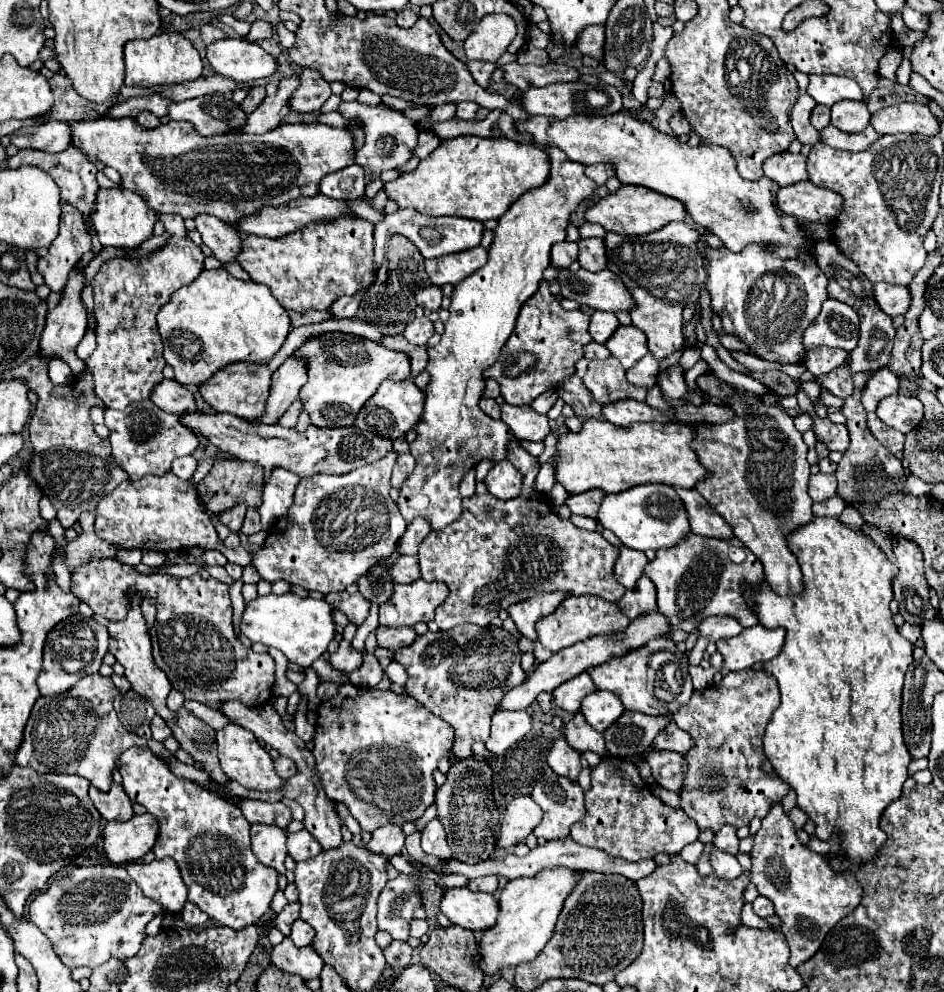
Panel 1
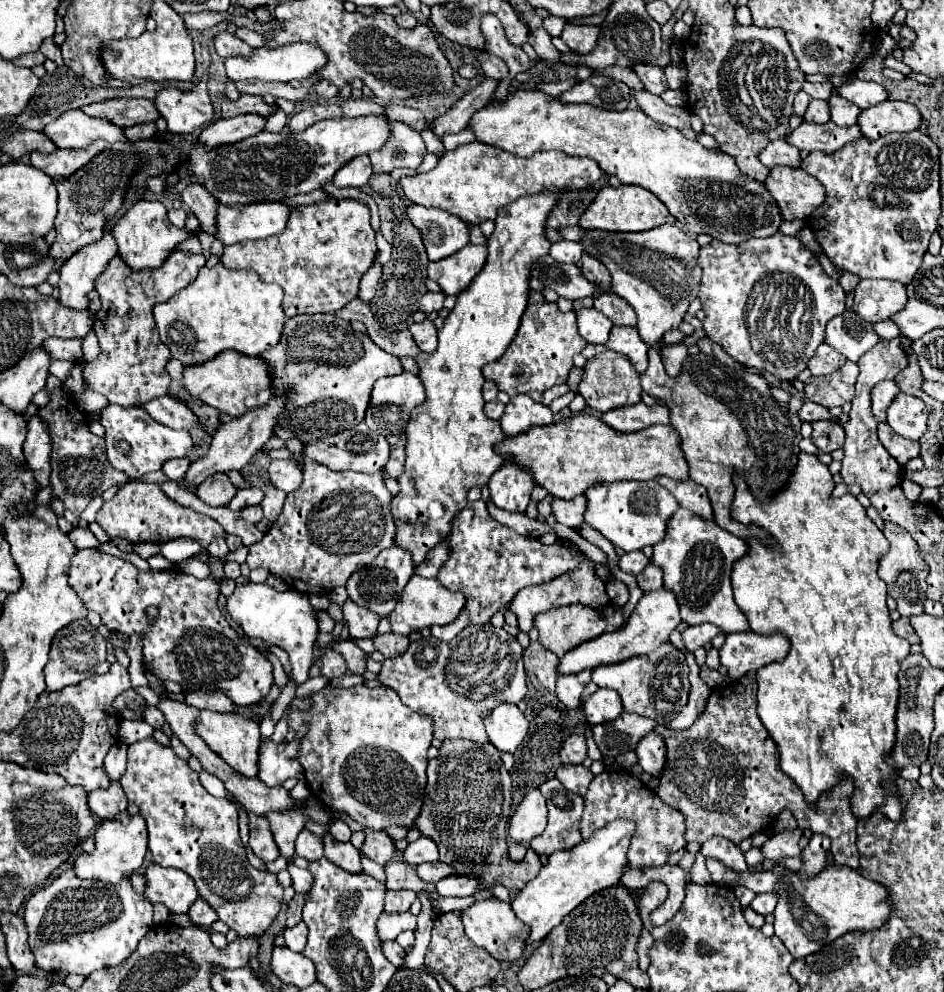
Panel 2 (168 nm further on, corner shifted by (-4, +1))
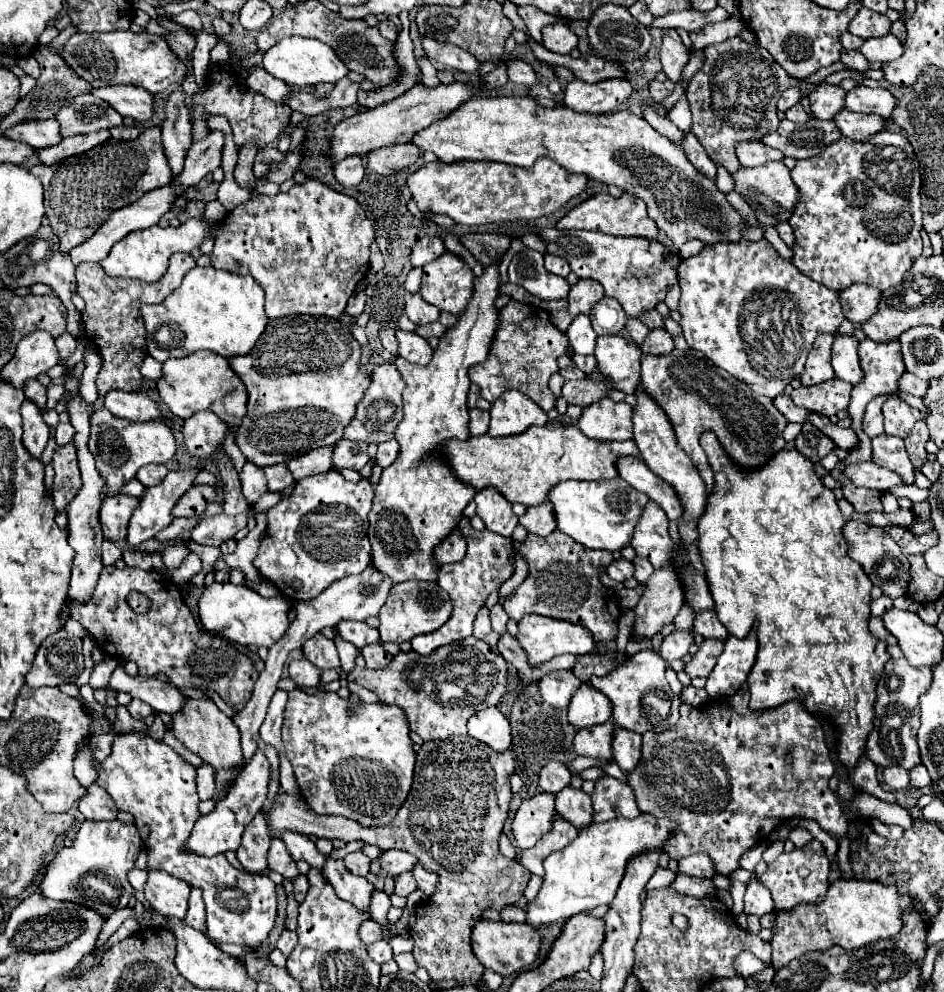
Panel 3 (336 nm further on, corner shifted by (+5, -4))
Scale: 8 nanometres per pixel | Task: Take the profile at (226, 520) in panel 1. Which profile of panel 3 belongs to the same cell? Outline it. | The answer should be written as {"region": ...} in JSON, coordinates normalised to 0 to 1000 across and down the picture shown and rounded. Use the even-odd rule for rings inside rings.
{"region":[[[262,466],[257,470],[257,476],[253,478],[253,482],[255,482],[255,490],[257,490],[257,500],[264,508],[272,506],[283,496],[283,484],[274,470]]]}

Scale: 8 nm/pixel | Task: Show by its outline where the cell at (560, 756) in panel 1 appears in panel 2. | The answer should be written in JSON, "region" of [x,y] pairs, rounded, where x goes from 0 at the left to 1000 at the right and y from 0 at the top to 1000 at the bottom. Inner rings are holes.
{"region":[[[604,771],[604,773],[593,773],[589,777],[589,785],[604,797],[610,799],[614,803],[621,801],[621,795],[627,787],[627,779],[623,775],[619,775],[617,771]]]}

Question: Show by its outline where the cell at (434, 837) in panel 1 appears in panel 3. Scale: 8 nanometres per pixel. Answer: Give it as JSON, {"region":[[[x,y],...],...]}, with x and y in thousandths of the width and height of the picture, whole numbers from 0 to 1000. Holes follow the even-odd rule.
{"region":[[[408,857],[404,863],[404,875],[408,877],[408,881],[412,883],[423,883],[429,877],[438,877],[438,873],[442,871],[442,865],[438,865],[438,861],[425,859],[425,857]]]}

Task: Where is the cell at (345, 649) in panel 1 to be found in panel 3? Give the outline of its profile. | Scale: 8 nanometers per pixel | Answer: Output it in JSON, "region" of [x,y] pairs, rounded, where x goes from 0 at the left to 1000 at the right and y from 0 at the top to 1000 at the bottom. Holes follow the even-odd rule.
{"region":[[[325,663],[310,665],[306,669],[306,679],[317,692],[336,692],[336,690],[340,690],[340,675],[334,669],[329,669]]]}

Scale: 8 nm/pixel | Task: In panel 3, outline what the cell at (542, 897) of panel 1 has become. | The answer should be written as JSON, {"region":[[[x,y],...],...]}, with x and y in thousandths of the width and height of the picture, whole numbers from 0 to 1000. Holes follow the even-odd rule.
{"region":[[[679,821],[675,825],[649,825],[639,831],[626,831],[615,837],[613,843],[596,857],[586,859],[577,865],[577,883],[571,901],[558,911],[558,931],[573,935],[579,931],[605,925],[611,919],[628,917],[637,911],[647,911],[656,889],[662,881],[662,871],[677,859],[702,853],[709,837],[715,829],[696,825],[692,821]]]}

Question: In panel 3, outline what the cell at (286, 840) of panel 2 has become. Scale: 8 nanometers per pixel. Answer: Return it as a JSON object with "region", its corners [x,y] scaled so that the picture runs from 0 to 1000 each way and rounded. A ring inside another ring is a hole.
{"region":[[[296,843],[287,845],[287,855],[285,855],[285,877],[296,879],[302,885],[313,885],[317,881],[313,867],[308,865],[308,861],[304,859],[302,849],[298,849]]]}

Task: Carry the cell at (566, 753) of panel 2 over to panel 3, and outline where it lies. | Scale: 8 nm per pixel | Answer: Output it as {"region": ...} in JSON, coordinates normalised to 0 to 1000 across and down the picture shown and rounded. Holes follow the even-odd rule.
{"region":[[[584,766],[582,770],[575,772],[573,776],[573,784],[571,784],[571,792],[582,798],[582,800],[590,800],[592,796],[596,796],[601,790],[605,788],[605,778],[601,774],[601,770]]]}

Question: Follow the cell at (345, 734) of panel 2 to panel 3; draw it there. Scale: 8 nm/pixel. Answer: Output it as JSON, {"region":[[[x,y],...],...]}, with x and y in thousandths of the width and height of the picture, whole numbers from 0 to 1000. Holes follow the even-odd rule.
{"region":[[[313,694],[306,698],[306,708],[300,722],[302,760],[310,770],[319,802],[336,821],[365,823],[382,833],[410,833],[416,829],[435,796],[440,774],[440,756],[431,720],[423,712],[397,708],[372,714],[372,708],[361,704],[357,698],[323,700]]]}

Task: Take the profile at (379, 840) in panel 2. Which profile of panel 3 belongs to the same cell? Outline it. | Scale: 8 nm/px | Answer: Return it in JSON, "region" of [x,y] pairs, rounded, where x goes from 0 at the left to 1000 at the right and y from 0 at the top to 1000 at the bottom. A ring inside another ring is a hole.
{"region":[[[372,859],[372,861],[368,861],[368,863],[363,865],[363,869],[365,869],[365,873],[368,873],[374,881],[378,881],[378,883],[389,883],[389,881],[391,881],[393,865],[387,863],[385,859]]]}

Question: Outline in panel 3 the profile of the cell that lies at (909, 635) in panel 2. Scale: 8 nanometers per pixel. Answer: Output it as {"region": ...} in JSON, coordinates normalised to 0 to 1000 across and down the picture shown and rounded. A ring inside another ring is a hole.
{"region":[[[923,623],[921,635],[923,635],[923,639],[925,639],[925,641],[929,641],[931,645],[946,647],[946,641],[942,641],[942,635],[935,631],[935,625],[933,625],[933,623]],[[940,641],[942,641],[942,643],[940,643]]]}

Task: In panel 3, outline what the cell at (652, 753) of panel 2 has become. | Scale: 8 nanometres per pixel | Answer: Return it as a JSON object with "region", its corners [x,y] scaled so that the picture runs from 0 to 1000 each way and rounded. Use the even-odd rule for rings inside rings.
{"region":[[[654,732],[649,740],[649,766],[662,778],[673,776],[679,766],[679,740]]]}

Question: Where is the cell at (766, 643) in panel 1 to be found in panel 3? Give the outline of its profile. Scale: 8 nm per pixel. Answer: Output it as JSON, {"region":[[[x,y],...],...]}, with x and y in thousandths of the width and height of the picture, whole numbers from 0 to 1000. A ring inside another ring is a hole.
{"region":[[[798,635],[789,643],[772,641],[768,653],[760,663],[755,677],[749,681],[747,696],[753,704],[776,702],[791,685],[802,661],[802,637]]]}

